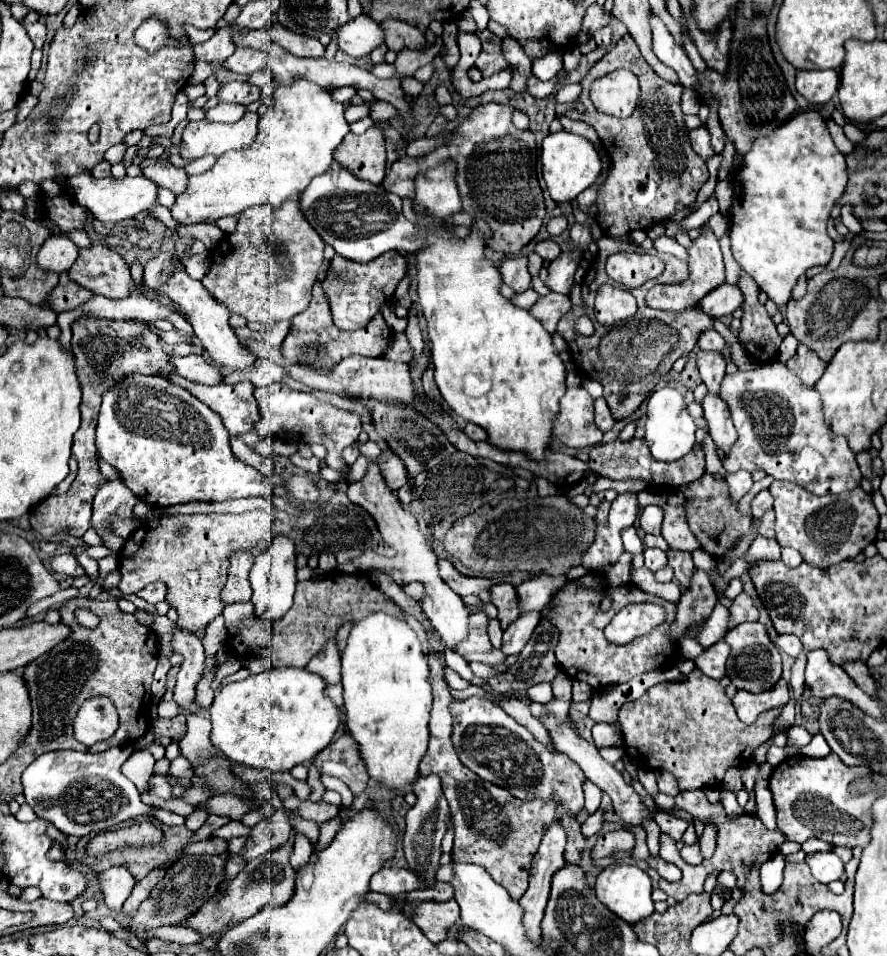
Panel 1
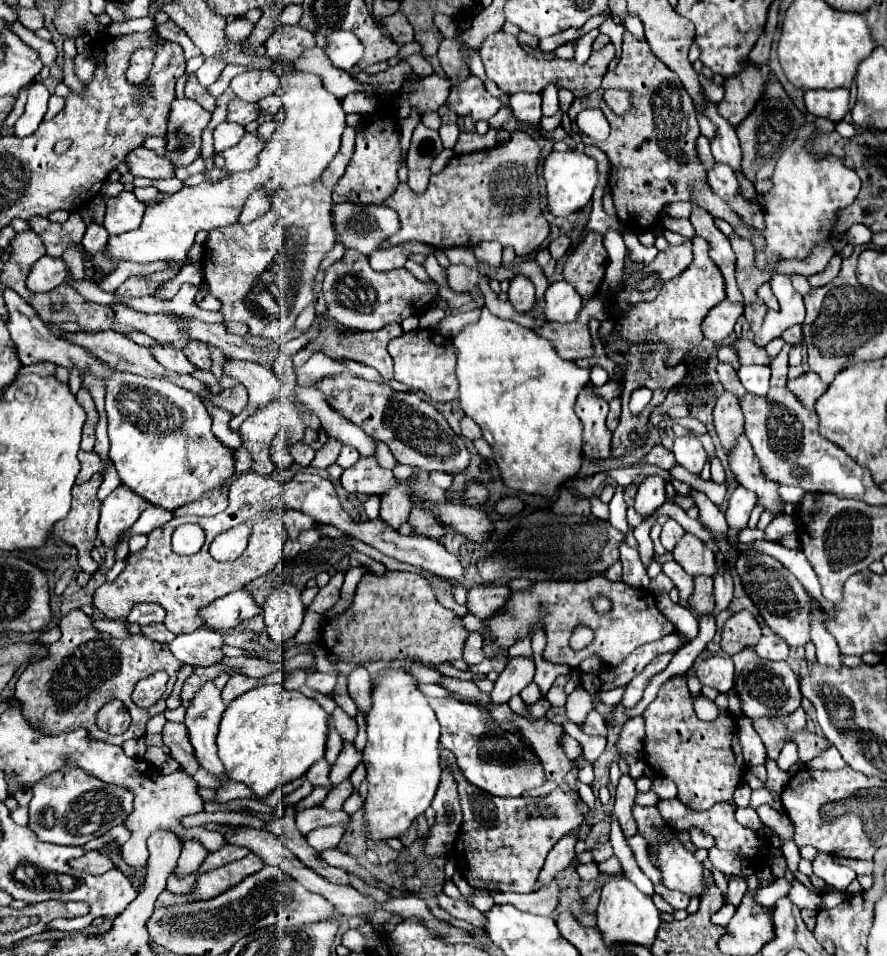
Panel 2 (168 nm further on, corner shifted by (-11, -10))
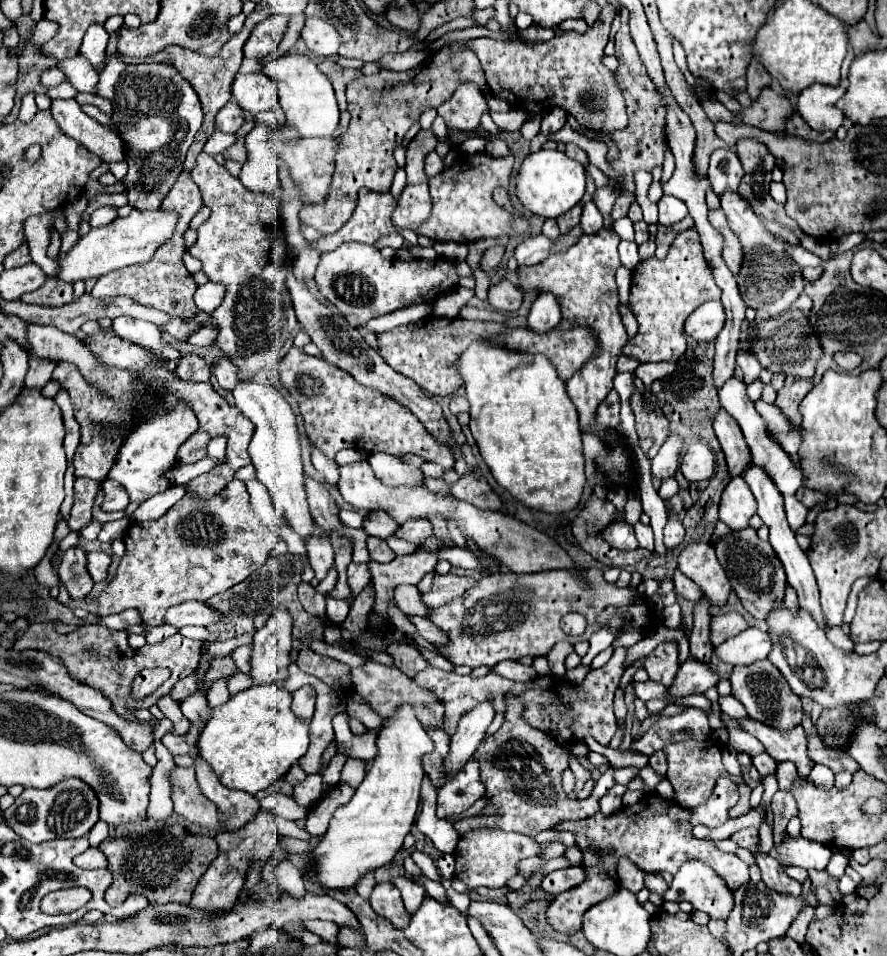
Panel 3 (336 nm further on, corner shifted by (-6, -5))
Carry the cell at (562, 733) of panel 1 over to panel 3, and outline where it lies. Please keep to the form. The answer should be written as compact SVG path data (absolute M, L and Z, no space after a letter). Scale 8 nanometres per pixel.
M688 860L672 880L672 890L664 896L664 902L690 902L696 910L706 912L712 920L726 920L734 906L728 886L718 874L702 866L702 862Z

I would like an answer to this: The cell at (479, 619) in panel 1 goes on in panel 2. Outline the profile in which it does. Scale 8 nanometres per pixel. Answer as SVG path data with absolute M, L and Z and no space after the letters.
M389 571L383 577L367 573L357 585L353 603L323 625L323 645L343 663L365 665L371 661L401 659L407 663L427 661L445 663L463 659L463 647L469 629L461 625L461 617L437 603L425 579L417 573Z

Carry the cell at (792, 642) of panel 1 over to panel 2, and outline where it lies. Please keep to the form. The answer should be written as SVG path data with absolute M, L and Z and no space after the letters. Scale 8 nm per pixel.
M769 635L769 637L761 637L761 641L757 643L757 655L763 659L771 659L771 661L785 661L789 657L791 647L779 637L779 635Z

